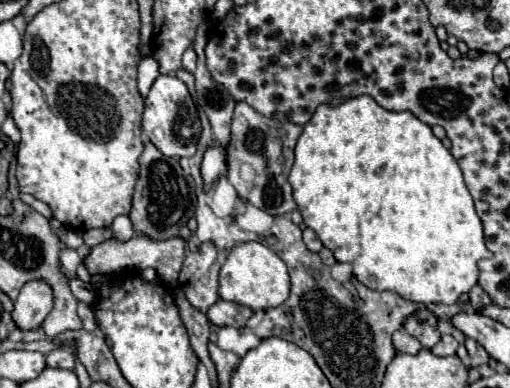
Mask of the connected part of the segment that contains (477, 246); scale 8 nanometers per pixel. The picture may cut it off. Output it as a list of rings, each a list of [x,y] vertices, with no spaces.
[[[356,96],[350,100],[344,100],[338,106],[318,106],[310,122],[304,126],[304,132],[300,134],[296,148],[294,148],[296,160],[290,170],[288,182],[294,188],[294,200],[298,204],[298,210],[304,218],[304,224],[312,228],[322,244],[332,250],[334,258],[338,262],[350,262],[352,264],[352,274],[356,276],[358,282],[372,290],[392,290],[400,294],[404,300],[418,302],[418,304],[456,304],[458,296],[468,292],[476,282],[478,282],[478,260],[480,258],[490,258],[492,254],[484,246],[484,234],[482,234],[482,222],[474,210],[472,196],[468,192],[468,186],[462,178],[458,162],[452,158],[450,150],[444,148],[444,144],[432,134],[432,128],[424,122],[420,122],[414,114],[410,112],[390,112],[378,106],[370,96]]]

